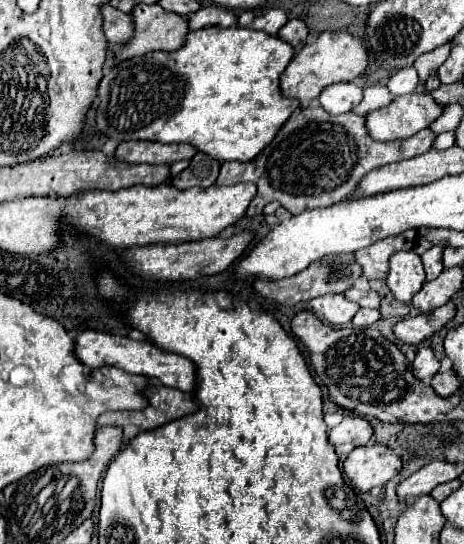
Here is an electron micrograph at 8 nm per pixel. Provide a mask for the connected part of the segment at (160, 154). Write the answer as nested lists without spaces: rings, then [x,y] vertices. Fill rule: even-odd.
[[[124,141],[116,147],[114,159],[124,161],[124,163],[166,163],[172,165],[176,161],[184,161],[194,157],[196,149],[186,143],[158,143],[158,141]],[[184,151],[184,153],[180,153]]]

